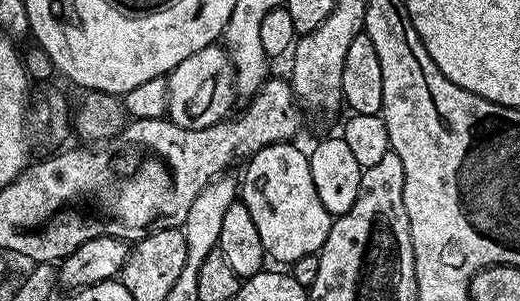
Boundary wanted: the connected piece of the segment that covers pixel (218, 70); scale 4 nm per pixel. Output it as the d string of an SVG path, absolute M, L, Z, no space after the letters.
M212 46L189 54L181 66L167 73L166 119L185 130L201 130L228 119L231 103L237 100L235 91L235 68L223 46Z

